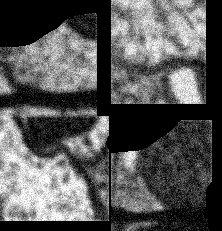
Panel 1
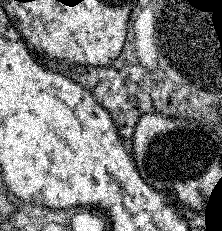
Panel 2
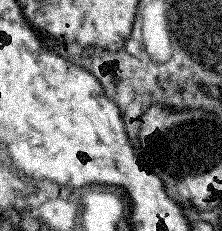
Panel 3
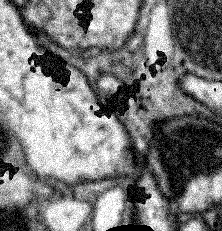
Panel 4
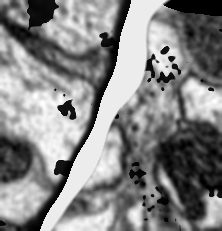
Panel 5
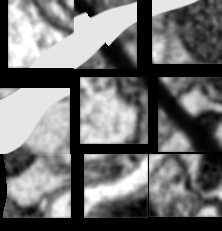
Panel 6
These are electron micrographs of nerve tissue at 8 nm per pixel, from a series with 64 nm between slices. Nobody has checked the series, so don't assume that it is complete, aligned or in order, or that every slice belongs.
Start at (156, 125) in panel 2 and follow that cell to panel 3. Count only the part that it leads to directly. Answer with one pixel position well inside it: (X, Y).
(193, 150)

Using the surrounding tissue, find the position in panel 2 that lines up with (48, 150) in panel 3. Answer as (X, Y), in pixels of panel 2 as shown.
(44, 167)

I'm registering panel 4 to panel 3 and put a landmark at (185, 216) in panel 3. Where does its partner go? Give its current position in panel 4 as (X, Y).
(183, 212)

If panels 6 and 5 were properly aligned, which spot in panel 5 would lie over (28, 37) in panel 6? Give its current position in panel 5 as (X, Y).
(38, 94)

